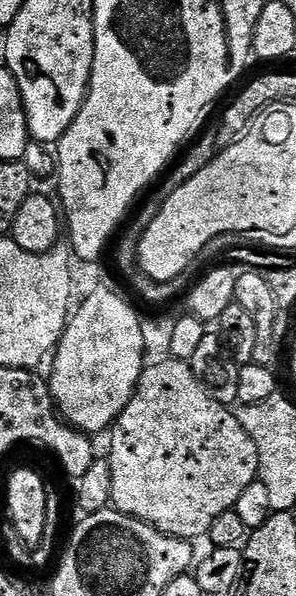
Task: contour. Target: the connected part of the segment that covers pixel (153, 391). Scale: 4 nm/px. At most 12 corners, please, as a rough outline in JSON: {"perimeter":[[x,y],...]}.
{"perimeter":[[187,362],[109,434],[112,505],[205,538],[258,444]]}

